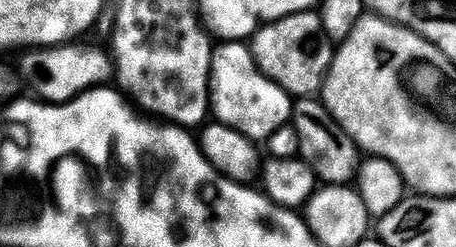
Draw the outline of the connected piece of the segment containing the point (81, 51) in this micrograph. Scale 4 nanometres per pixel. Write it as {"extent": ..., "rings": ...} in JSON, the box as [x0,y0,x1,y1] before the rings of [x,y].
{"extent":[18,43,114,105],"rings":[[[65,43],[46,49],[28,51],[23,54],[18,73],[36,88],[35,96],[53,105],[65,105],[82,93],[97,87],[104,87],[113,80],[114,61],[107,52],[103,53],[96,45]]]}

